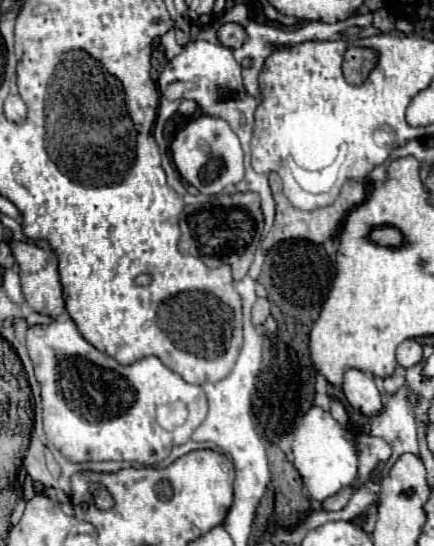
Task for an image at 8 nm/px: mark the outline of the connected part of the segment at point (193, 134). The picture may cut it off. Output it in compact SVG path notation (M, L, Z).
M198 116L182 128L172 142L172 160L180 176L202 194L220 194L224 188L238 184L244 178L244 154L230 126L212 116Z

